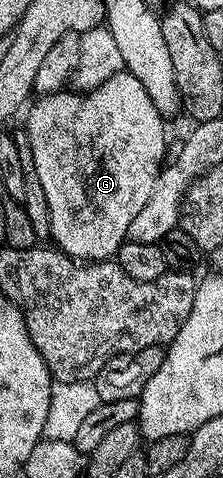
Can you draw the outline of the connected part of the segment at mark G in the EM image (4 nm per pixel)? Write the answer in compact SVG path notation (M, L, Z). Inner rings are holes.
M117 71L93 86L86 95L76 95L68 89L41 95L38 103L28 108L27 155L33 158L31 166L45 195L47 231L53 234L56 250L78 261L109 261L126 242L131 221L151 197L151 185L155 185L155 177L166 162L166 120L151 105L147 89L135 81L130 71Z

